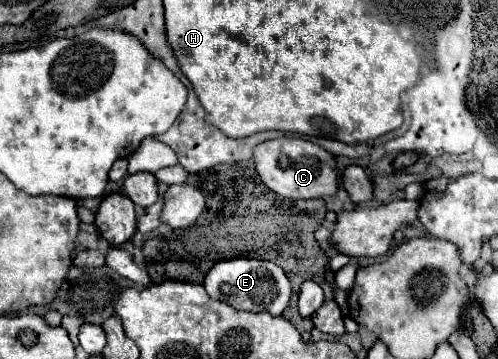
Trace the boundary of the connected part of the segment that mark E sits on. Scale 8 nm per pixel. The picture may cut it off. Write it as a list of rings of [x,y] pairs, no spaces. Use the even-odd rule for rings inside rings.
[[[232,258],[218,262],[204,278],[204,288],[212,300],[230,304],[236,310],[244,312],[270,312],[272,316],[282,316],[282,312],[288,308],[292,288],[290,280],[274,262],[262,262],[254,258]]]

